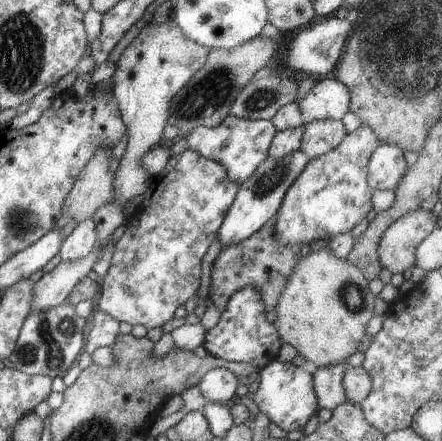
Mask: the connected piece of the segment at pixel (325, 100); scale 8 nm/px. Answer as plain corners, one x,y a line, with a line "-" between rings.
331,76
317,80
297,106
304,124
327,119
340,121
348,111
349,101
348,88

